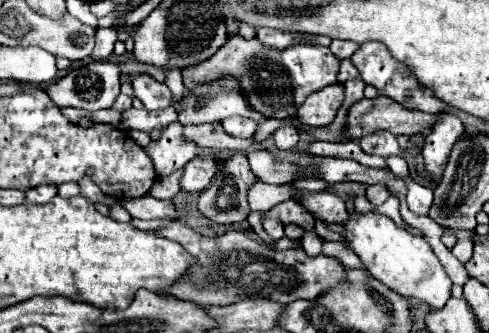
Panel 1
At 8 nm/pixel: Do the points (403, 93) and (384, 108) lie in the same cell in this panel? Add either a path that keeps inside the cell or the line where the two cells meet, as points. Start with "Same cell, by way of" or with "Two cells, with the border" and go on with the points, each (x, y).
Two cells, with the border (379, 96), (390, 98), (391, 100), (394, 100), (395, 102), (401, 104), (401, 106), (408, 108), (409, 110), (426, 112), (429, 114), (440, 114)

